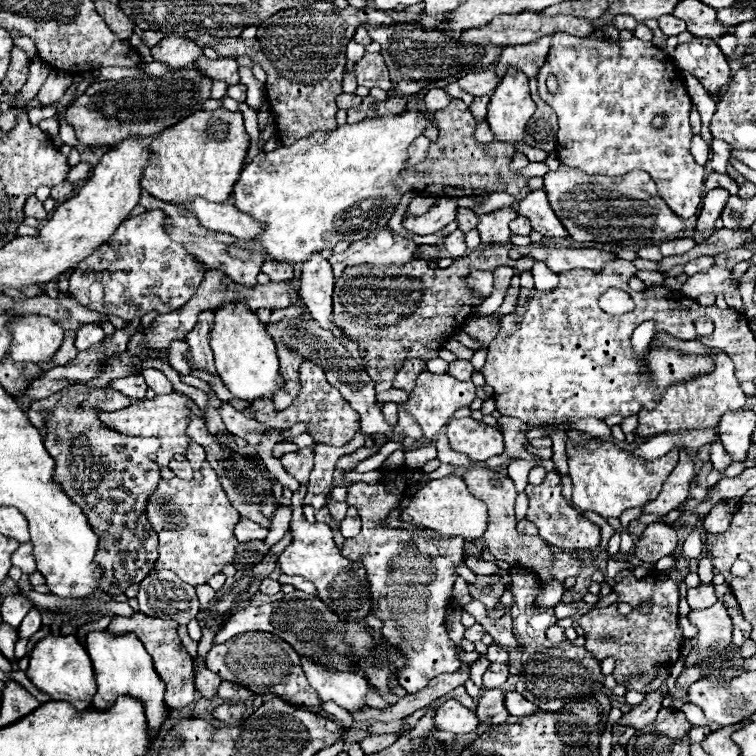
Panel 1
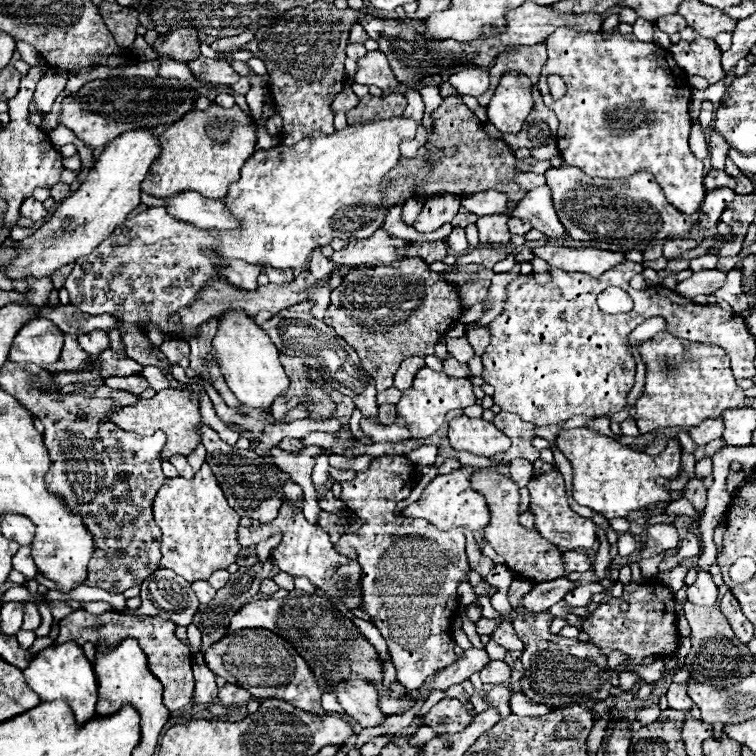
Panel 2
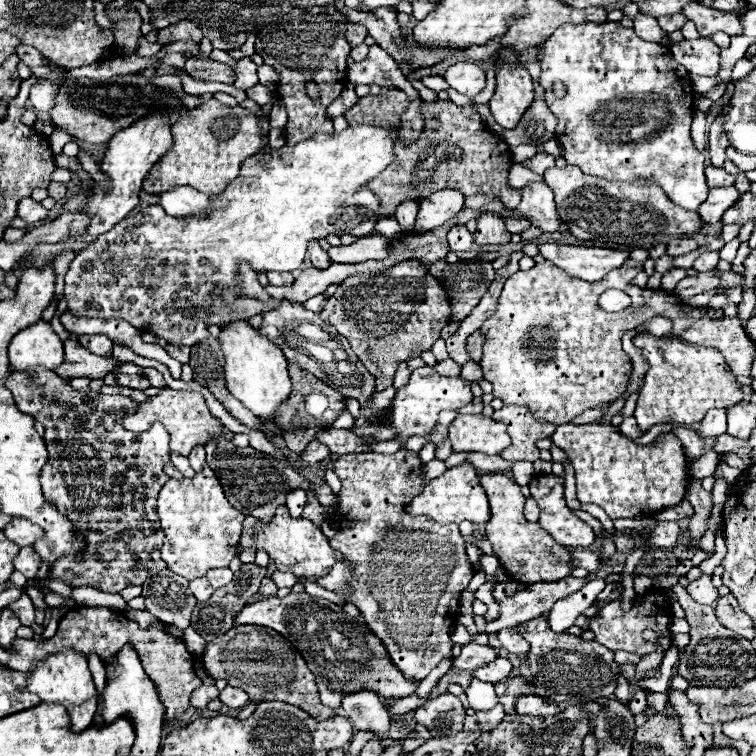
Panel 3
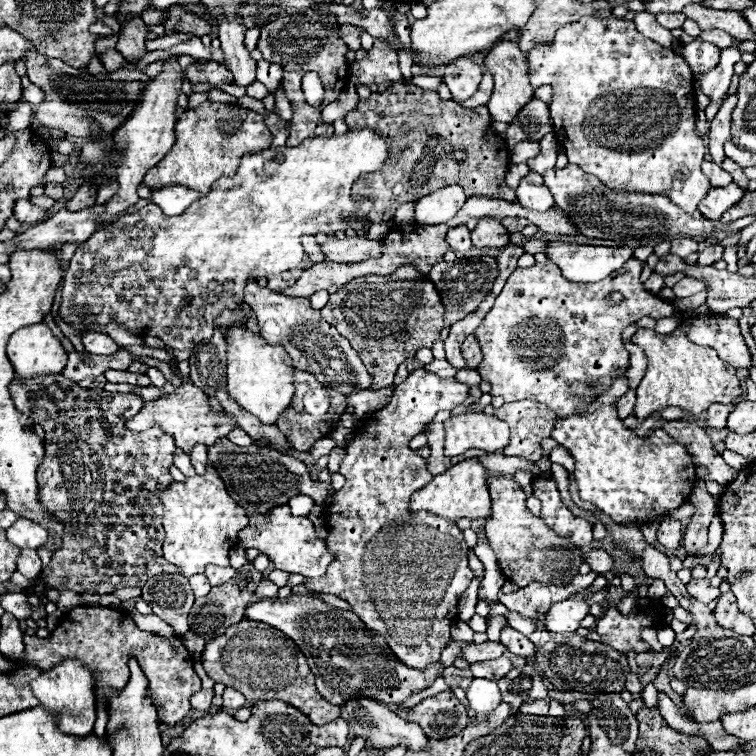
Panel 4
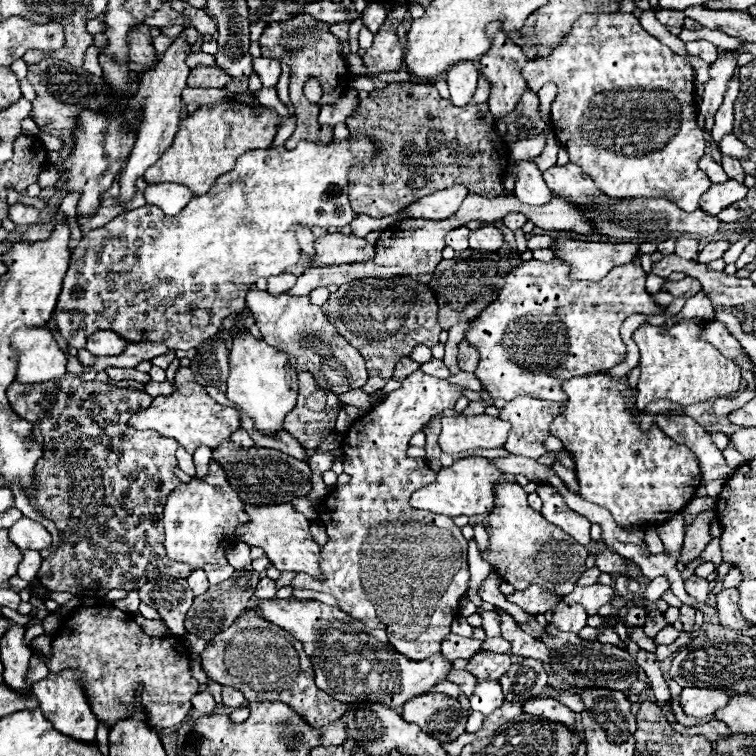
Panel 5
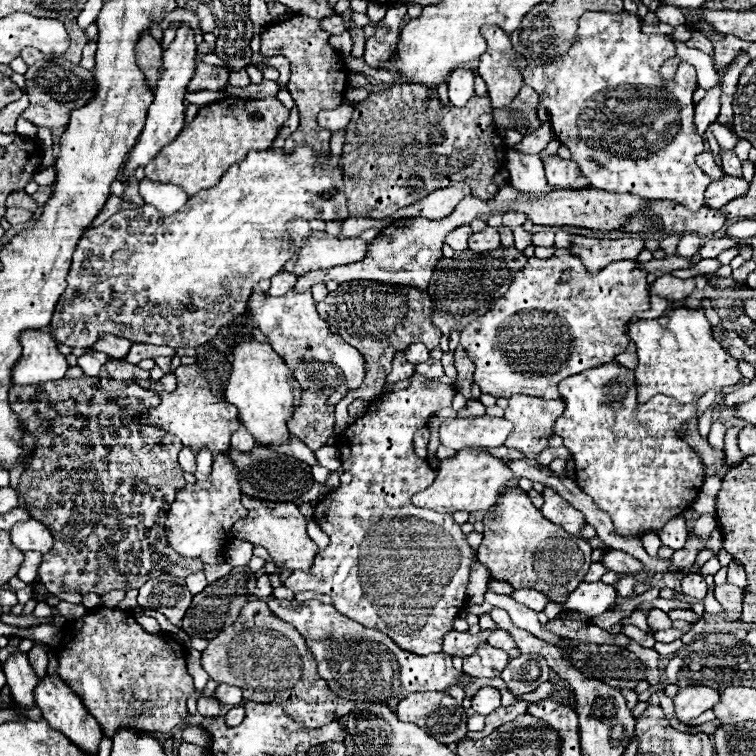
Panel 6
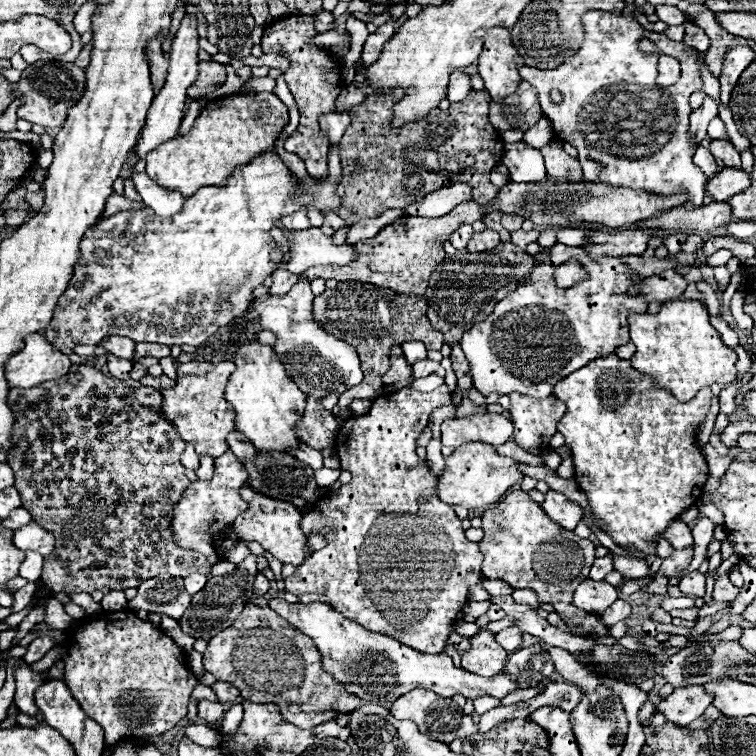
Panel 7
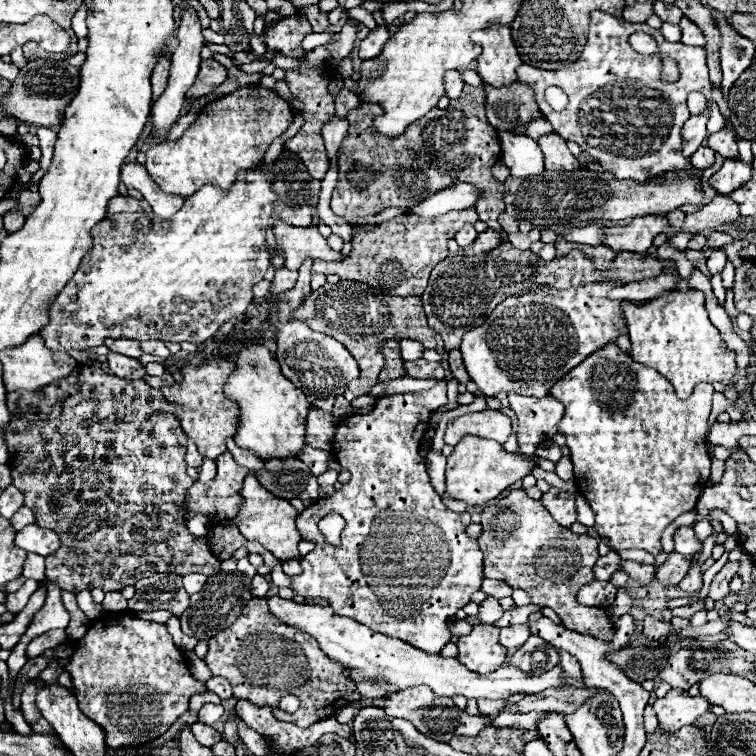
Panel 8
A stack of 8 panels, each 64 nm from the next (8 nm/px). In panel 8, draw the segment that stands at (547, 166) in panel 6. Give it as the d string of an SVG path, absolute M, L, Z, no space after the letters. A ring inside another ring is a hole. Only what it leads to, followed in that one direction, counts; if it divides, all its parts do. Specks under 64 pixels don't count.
M548 134L540 138L540 148L544 152L544 164L546 170L566 170L566 172L574 172L580 168L580 162L576 160L576 156L570 154L566 140L562 140L558 134Z

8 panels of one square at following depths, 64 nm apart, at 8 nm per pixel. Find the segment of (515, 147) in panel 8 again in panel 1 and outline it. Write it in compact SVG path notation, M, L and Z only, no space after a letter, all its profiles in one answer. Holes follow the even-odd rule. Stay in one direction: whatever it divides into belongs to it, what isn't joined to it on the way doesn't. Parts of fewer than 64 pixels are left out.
M534 190L528 194L518 206L518 216L526 216L532 222L532 228L546 238L568 238L566 228L548 206L544 190Z

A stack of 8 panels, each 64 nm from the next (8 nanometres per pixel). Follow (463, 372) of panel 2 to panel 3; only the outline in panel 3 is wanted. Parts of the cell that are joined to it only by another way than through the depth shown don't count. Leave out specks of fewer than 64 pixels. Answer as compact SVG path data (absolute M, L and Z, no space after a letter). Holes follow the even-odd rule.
M452 358L438 362L434 368L436 368L438 372L442 372L442 376L454 376L454 378L456 378L456 376L460 374L460 370L462 370L462 366L456 364Z

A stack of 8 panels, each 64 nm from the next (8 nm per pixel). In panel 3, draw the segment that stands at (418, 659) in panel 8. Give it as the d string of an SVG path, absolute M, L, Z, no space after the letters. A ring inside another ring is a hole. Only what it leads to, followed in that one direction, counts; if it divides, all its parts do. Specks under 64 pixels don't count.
M290 592L286 598L272 596L248 604L234 620L234 626L244 624L268 626L290 640L308 662L314 676L318 676L316 684L320 688L320 700L328 708L340 708L342 696L360 688L370 688L384 700L414 694L418 688L418 684L406 680L398 668L394 668L390 658L384 658L384 646L366 626L354 622L344 610L324 606L322 598L312 598L306 592Z

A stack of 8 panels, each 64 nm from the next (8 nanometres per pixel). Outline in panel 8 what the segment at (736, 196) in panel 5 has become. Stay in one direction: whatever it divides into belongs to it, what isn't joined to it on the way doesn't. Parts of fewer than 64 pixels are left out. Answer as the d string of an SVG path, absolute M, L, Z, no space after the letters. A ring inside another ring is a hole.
M724 160L724 166L708 180L708 184L722 196L732 194L734 190L742 188L752 176L750 164L744 164L740 160Z

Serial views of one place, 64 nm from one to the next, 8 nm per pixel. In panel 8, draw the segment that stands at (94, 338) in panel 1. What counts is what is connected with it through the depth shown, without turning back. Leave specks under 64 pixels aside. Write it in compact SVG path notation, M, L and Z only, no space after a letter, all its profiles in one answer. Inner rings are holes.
M118 338L118 340L104 340L104 346L108 346L108 350L122 354L122 356L130 356L130 358L140 358L142 352L138 352L138 340L128 340L128 338Z

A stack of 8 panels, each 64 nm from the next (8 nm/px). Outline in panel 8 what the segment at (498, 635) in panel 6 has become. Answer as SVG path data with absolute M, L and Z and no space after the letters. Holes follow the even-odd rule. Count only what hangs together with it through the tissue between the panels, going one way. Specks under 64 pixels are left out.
M526 624L508 626L508 628L502 628L502 630L500 630L500 644L502 644L504 648L508 648L510 652L518 650L528 638L530 638L530 630L526 628Z

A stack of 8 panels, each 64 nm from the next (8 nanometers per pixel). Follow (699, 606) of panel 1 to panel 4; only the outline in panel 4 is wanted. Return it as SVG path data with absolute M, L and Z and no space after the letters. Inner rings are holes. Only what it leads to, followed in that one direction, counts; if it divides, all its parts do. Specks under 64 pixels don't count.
M702 578L702 580L692 580L690 584L686 584L690 596L694 596L696 600L704 602L704 604L710 604L712 600L716 600L721 595L719 588L710 586L710 580L708 578Z

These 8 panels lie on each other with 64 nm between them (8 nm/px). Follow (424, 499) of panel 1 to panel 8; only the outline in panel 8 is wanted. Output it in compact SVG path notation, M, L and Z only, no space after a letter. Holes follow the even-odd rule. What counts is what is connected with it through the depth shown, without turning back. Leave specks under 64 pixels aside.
M466 436L458 448L448 456L446 466L446 494L454 500L462 500L468 506L482 506L494 498L498 498L508 486L522 480L530 474L530 468L536 464L524 460L518 454L508 454L502 450L498 442L492 440L478 440L476 436Z

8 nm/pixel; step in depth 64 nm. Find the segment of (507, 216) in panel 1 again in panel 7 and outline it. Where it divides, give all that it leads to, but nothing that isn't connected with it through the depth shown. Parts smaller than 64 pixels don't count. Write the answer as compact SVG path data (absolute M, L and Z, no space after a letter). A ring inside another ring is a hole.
M484 230L476 232L472 240L468 242L468 252L486 252L500 244L500 234L496 230Z

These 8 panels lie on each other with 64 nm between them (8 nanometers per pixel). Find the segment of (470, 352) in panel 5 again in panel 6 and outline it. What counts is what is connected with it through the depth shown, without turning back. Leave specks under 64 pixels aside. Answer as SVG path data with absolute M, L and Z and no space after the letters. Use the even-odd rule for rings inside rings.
M460 344L456 348L456 352L454 352L454 366L458 370L458 380L454 384L456 390L460 394L464 394L468 400L472 399L470 384L472 384L472 374L474 374L474 362L468 358L468 352Z

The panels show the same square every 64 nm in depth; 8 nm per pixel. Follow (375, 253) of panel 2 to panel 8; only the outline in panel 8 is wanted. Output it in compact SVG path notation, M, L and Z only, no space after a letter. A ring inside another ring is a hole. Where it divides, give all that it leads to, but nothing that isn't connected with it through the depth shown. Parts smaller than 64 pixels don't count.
M278 222L274 226L274 236L278 248L284 254L284 266L288 270L300 270L304 260L326 260L326 262L340 262L346 256L336 252L328 246L326 238L318 232L316 226L308 228L294 228L286 222Z

